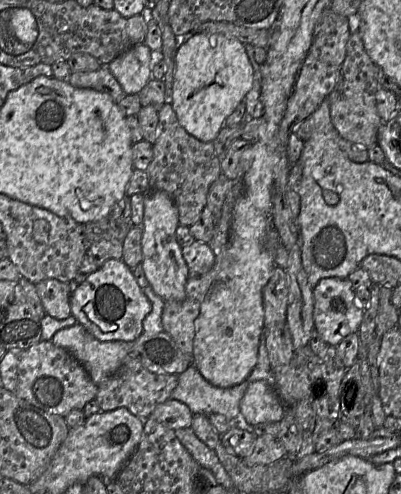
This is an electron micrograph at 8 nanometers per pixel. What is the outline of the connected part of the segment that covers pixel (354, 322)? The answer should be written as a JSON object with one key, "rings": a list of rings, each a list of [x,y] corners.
{"rings":[[[325,278],[313,287],[315,333],[336,346],[359,330],[364,310],[355,303],[355,288],[347,279]]]}

